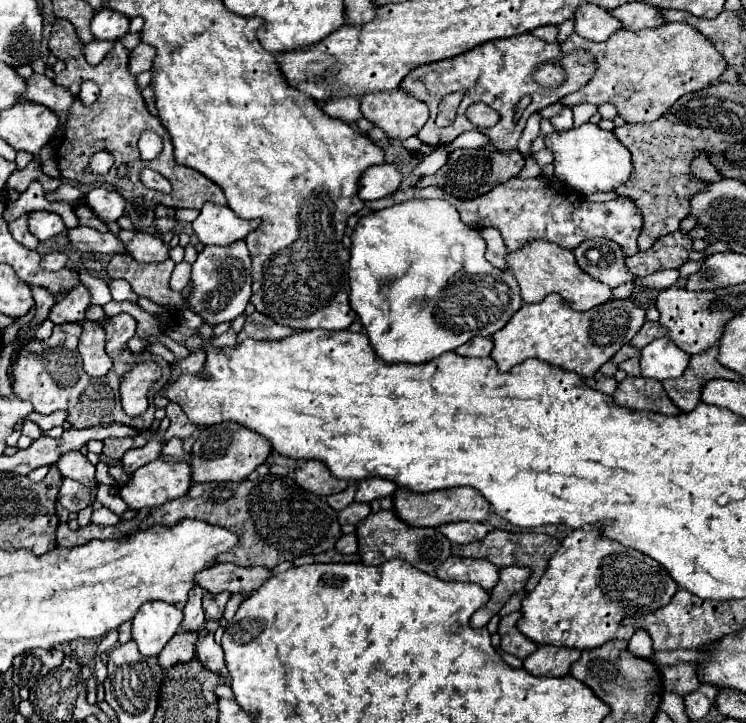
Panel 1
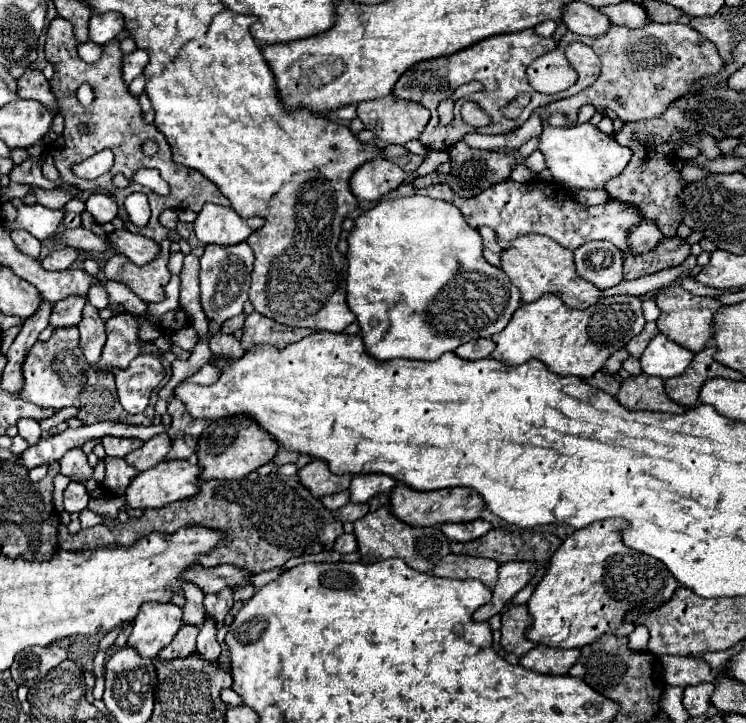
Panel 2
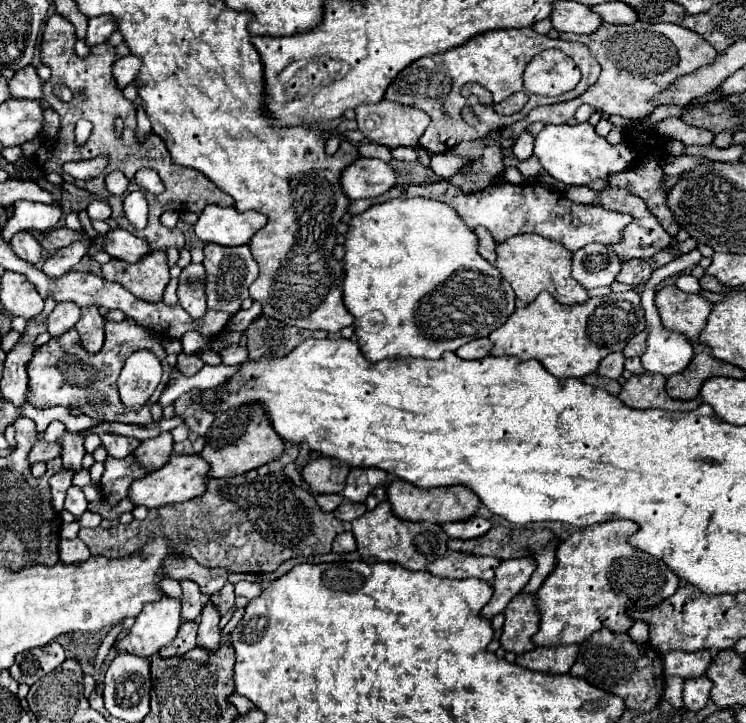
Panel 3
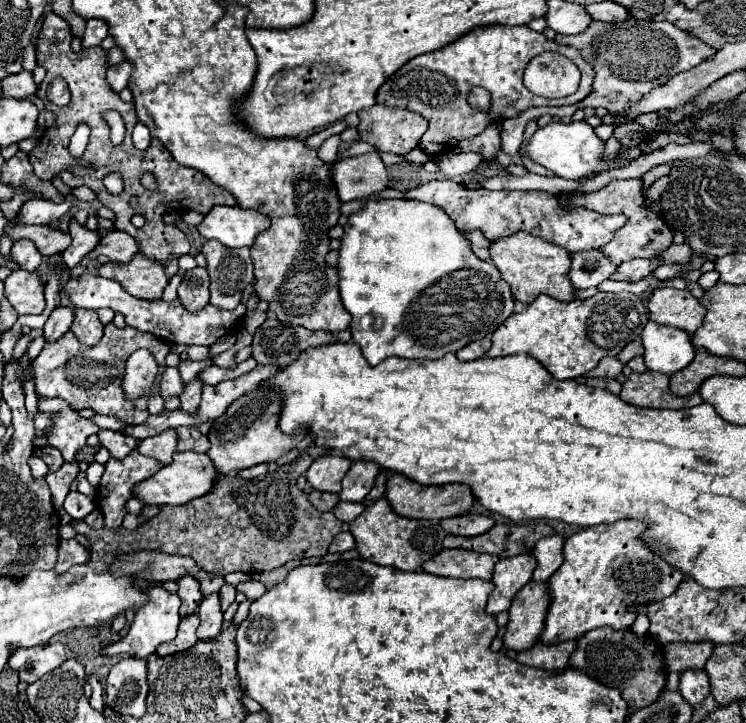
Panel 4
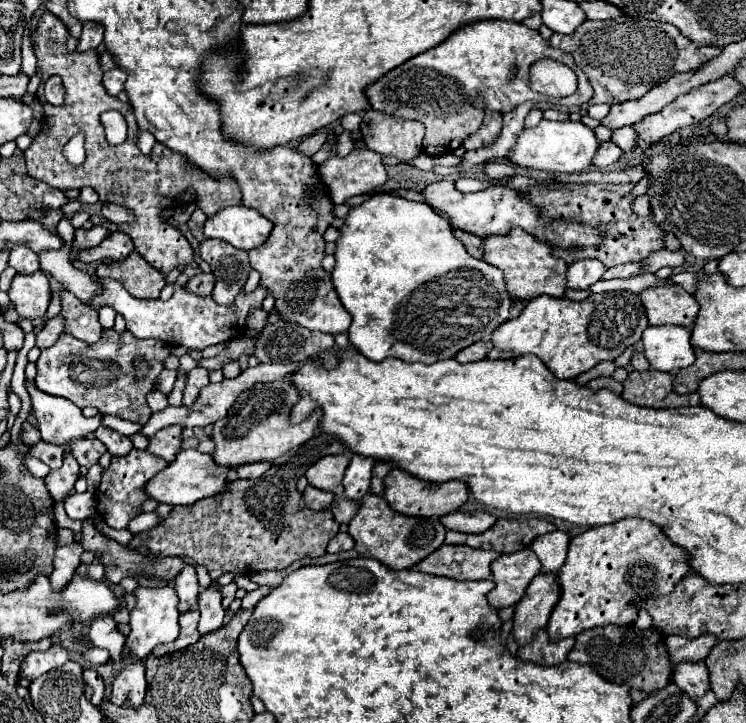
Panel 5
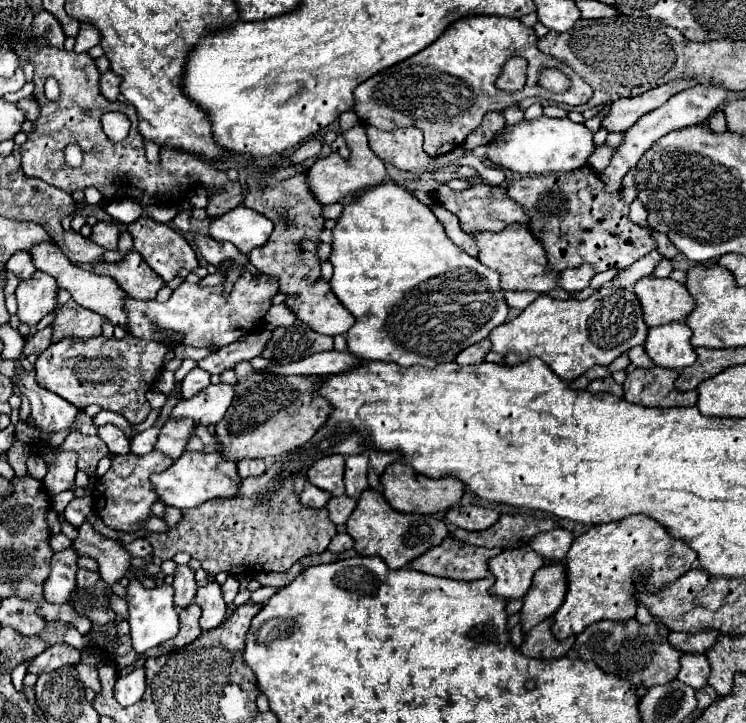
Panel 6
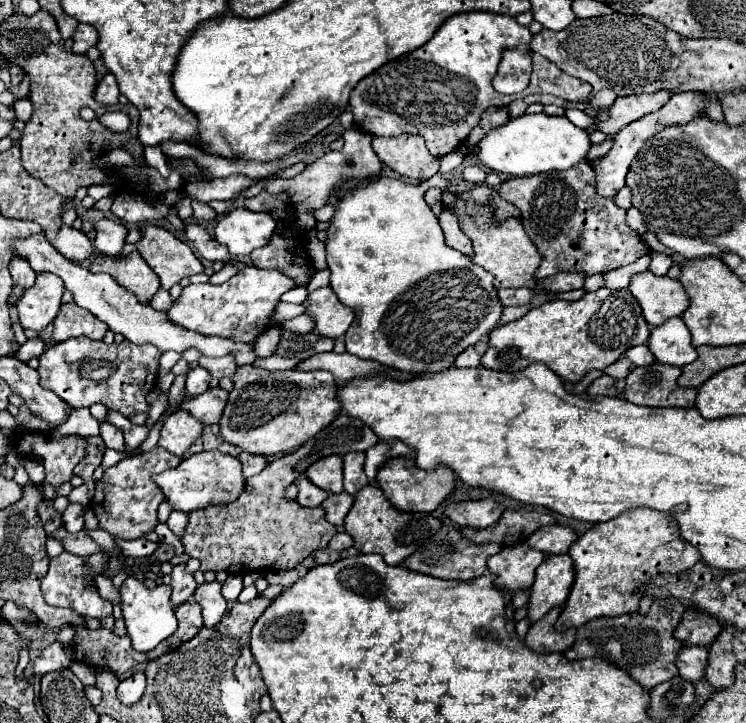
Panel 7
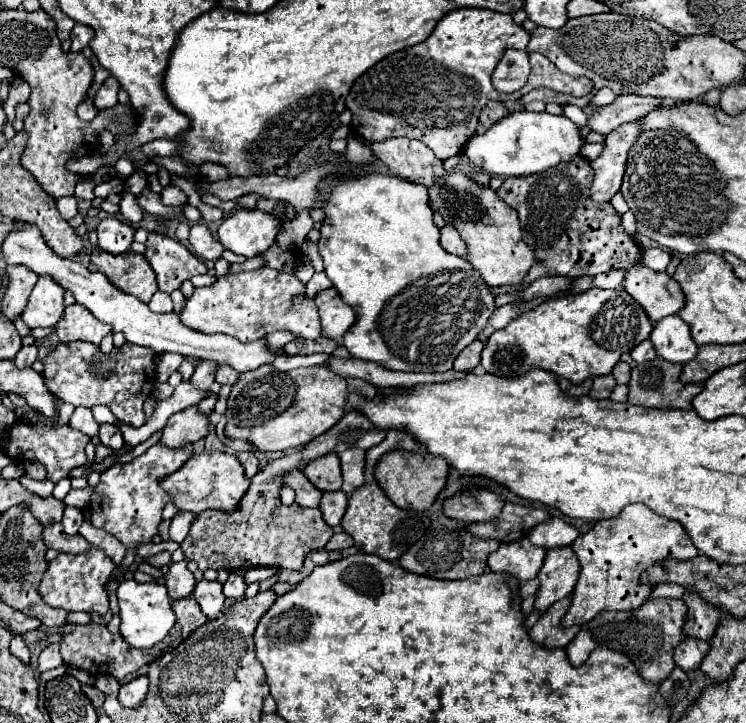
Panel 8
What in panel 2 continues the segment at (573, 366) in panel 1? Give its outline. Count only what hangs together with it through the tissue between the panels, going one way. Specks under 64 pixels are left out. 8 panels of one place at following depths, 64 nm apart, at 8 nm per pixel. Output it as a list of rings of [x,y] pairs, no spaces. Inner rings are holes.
[[[544,294],[540,300],[520,306],[508,326],[492,336],[496,348],[490,356],[506,366],[518,366],[536,358],[560,376],[588,378],[602,370],[604,360],[608,360],[612,352],[624,348],[630,338],[642,332],[644,324],[642,302],[636,296],[610,296],[602,298],[592,308],[574,310],[558,296]]]

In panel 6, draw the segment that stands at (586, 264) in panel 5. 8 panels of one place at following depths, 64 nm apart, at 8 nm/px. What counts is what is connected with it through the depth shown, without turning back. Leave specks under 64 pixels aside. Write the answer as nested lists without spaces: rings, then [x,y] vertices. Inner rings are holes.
[[[582,264],[580,268],[568,268],[560,272],[560,288],[568,292],[580,292],[592,282],[592,276],[596,276],[592,264]]]

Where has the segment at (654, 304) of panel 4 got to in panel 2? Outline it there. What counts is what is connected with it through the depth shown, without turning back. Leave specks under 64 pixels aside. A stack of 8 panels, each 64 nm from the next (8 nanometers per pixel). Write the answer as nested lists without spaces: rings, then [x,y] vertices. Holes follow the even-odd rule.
[[[672,284],[662,288],[656,294],[656,304],[660,308],[658,328],[662,334],[666,334],[672,342],[680,344],[682,348],[688,348],[690,352],[700,352],[710,340],[714,332],[714,314],[724,306],[720,300],[710,296],[694,296],[686,292],[680,284]]]

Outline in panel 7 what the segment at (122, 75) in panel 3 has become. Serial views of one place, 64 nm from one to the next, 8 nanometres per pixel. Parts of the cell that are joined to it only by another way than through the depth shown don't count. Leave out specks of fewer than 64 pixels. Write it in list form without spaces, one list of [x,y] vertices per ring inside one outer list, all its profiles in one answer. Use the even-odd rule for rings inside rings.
[[[108,72],[102,80],[100,80],[100,84],[98,84],[98,88],[96,88],[96,100],[100,100],[100,104],[116,104],[118,102],[118,82],[116,82],[116,78]]]

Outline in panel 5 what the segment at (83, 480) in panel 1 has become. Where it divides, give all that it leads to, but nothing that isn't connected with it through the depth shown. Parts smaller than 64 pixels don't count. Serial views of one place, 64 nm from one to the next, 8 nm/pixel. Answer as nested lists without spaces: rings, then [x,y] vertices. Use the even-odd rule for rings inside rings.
[[[26,382],[26,390],[32,398],[32,410],[38,420],[38,430],[44,442],[64,446],[64,456],[72,454],[74,440],[86,438],[100,426],[100,414],[94,418],[82,416],[82,410],[72,402],[40,392],[34,384]]]

